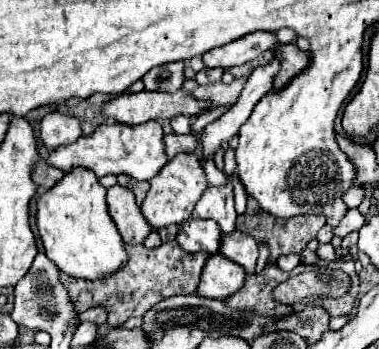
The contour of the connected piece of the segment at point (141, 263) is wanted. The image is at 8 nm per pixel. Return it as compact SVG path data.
M166 242L156 250L148 250L142 244L126 246L126 252L130 254L128 264L102 280L76 280L60 274L62 284L68 288L76 310L84 312L96 304L104 304L104 308L108 310L108 324L114 328L122 326L130 316L144 316L150 308L154 308L154 304L164 298L176 294L194 294L200 282L200 272L208 258L206 252L184 252L178 242Z

